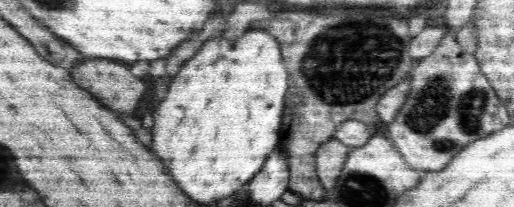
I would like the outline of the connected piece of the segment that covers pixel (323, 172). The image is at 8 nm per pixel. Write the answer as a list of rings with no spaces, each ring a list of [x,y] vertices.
[[[335,137],[326,141],[316,151],[316,172],[318,172],[320,184],[326,190],[334,189],[341,169],[351,151],[352,148],[349,145],[339,142]]]

